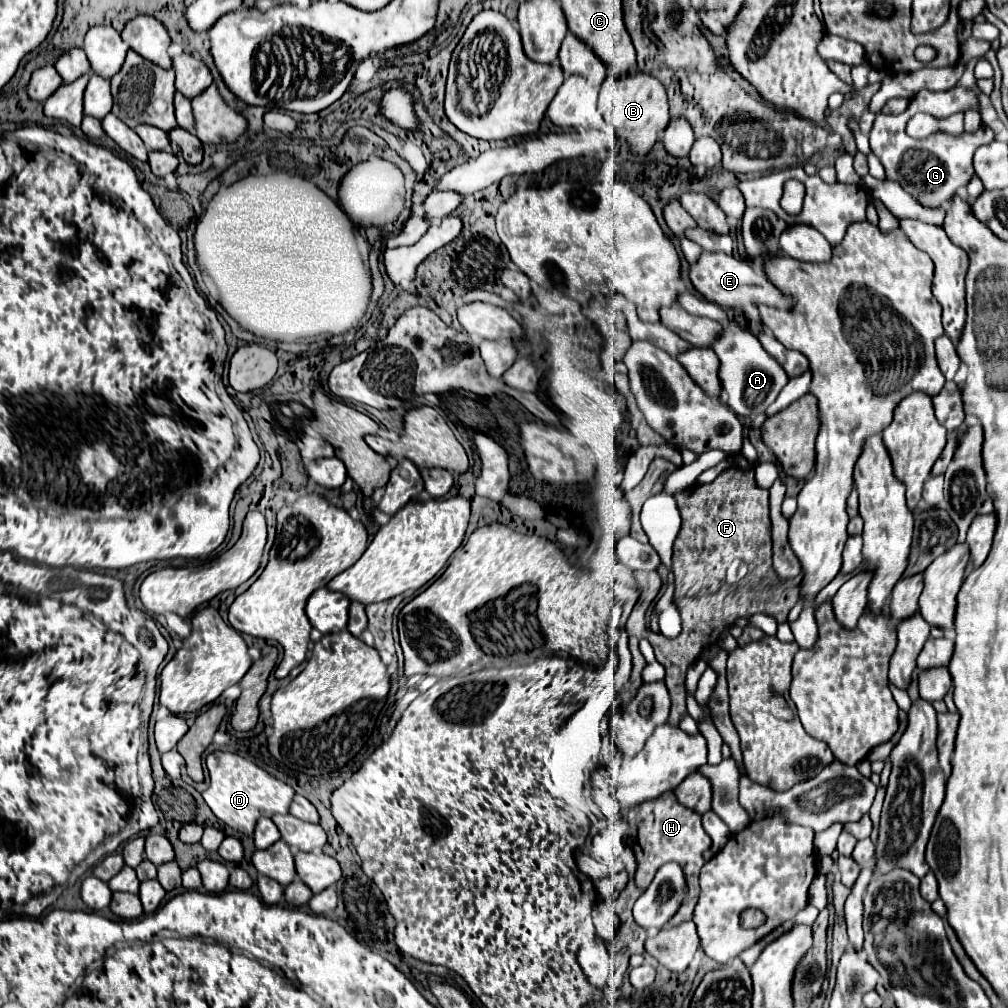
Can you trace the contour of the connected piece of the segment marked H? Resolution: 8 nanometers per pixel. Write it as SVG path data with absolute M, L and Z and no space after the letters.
M663 795L661 799L649 801L649 803L641 803L641 807L633 807L627 813L629 819L629 837L631 837L631 847L637 859L637 873L635 873L635 883L639 889L643 889L645 885L651 883L653 873L667 861L677 861L683 867L683 873L687 877L687 899L685 899L685 907L677 913L677 917L673 917L669 923L671 925L679 925L683 921L689 921L693 917L693 905L697 903L699 897L699 871L703 867L703 851L707 851L711 847L711 839L705 833L705 829L701 827L701 815L695 811L689 811L687 807L679 805L675 795Z

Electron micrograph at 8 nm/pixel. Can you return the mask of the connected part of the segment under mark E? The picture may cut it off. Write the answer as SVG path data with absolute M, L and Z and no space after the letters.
M703 251L697 259L697 263L693 263L689 267L689 279L693 283L693 287L707 299L713 301L721 307L741 307L743 301L747 303L769 303L775 307L787 307L789 301L785 299L785 295L781 295L761 273L755 273L747 263L737 261L733 255L721 253L721 251Z

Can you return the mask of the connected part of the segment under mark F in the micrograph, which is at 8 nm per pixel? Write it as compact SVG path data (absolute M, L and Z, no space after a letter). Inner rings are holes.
M729 467L721 471L715 481L681 491L675 495L675 499L683 521L673 545L673 573L675 573L673 601L681 611L683 633L677 639L667 639L663 635L649 633L645 627L645 611L659 593L659 575L655 571L633 573L641 595L627 619L627 633L629 633L629 649L633 655L633 671L631 671L633 687L637 689L641 685L641 671L645 667L645 659L639 651L639 639L647 637L655 651L657 661L667 671L665 685L671 693L669 723L679 725L679 719L687 711L685 675L689 665L697 661L697 657L705 647L717 645L721 641L723 631L731 627L739 617L765 613L775 617L777 623L785 623L787 613L799 601L801 577L781 581L771 567L769 493L757 487L753 469L743 471L739 467ZM733 559L743 559L749 565L749 573L737 585L727 585L725 571ZM693 619L697 619L697 623L693 623Z

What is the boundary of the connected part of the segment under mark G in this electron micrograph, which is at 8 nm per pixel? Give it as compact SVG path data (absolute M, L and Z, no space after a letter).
M907 107L905 113L901 115L883 115L879 113L871 135L871 151L879 157L881 165L885 167L887 179L899 181L905 191L909 191L921 205L925 207L941 207L947 205L947 201L955 195L955 191L961 185L967 185L971 177L975 175L973 171L973 153L979 145L991 143L993 141L993 131L989 127L981 127L977 133L963 133L959 137L931 137L925 141L913 143L913 137L905 133L905 125L911 119L911 115L917 113L917 107Z

